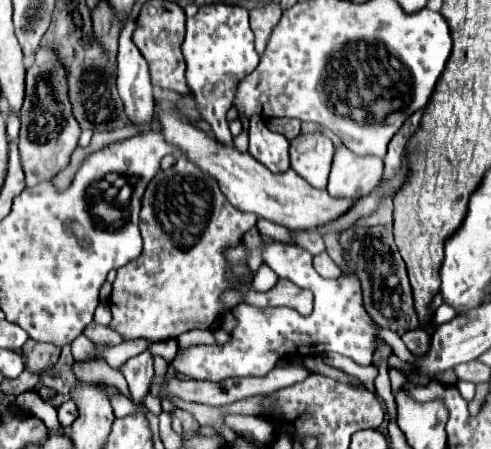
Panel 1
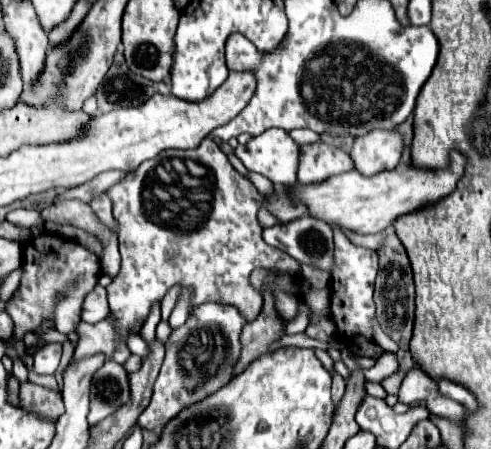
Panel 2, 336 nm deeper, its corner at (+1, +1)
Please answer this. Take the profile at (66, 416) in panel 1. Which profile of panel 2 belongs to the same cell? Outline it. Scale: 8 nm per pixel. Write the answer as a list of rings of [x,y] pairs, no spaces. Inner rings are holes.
[[[108,359],[94,375],[92,393],[90,393],[90,413],[88,423],[94,427],[118,407],[126,405],[130,399],[128,375],[122,365]]]

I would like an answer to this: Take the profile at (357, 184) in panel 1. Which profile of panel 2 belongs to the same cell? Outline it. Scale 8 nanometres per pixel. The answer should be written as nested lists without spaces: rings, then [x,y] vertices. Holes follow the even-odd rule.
[[[374,129],[354,141],[350,157],[362,175],[376,175],[394,169],[402,157],[404,139],[398,129]]]

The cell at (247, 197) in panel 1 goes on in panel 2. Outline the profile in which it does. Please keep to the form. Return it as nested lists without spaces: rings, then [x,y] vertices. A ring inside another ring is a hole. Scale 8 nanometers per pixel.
[[[452,151],[448,167],[438,171],[422,169],[412,163],[402,165],[402,169],[382,171],[372,177],[364,177],[358,171],[348,171],[312,187],[296,183],[294,195],[298,195],[298,199],[302,199],[310,207],[310,215],[324,219],[326,223],[340,223],[342,227],[352,229],[356,233],[380,233],[400,215],[432,207],[432,203],[438,203],[442,197],[450,195],[456,189],[458,179],[464,175],[466,161],[468,159],[464,153]]]

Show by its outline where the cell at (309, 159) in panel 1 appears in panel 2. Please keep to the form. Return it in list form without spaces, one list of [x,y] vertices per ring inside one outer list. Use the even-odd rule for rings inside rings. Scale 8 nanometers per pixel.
[[[322,141],[314,145],[304,145],[300,153],[298,183],[302,185],[322,183],[332,175],[352,171],[352,169],[354,169],[354,161],[342,149]]]

